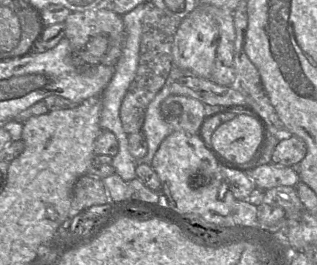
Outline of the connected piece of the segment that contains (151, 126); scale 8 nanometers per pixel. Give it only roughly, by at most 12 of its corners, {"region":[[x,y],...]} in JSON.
{"region":[[173,65],[164,87],[146,109],[142,132],[148,144],[143,162],[151,164],[160,144],[172,132],[161,103],[184,71]]}

